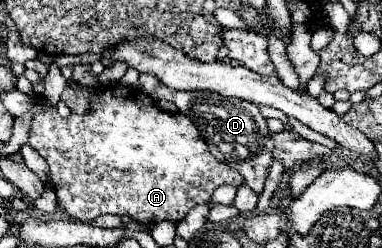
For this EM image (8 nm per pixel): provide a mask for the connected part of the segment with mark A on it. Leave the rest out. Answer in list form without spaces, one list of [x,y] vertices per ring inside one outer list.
[[[117,87],[97,89],[97,91],[95,91],[95,97],[91,99],[91,109],[85,111],[85,113],[71,113],[69,117],[61,117],[59,111],[57,111],[57,107],[49,105],[49,103],[41,97],[41,99],[39,99],[39,111],[33,115],[33,121],[31,121],[29,145],[49,163],[49,169],[51,169],[51,185],[53,185],[53,189],[57,191],[59,207],[61,207],[63,211],[67,211],[69,217],[79,219],[79,221],[93,221],[95,217],[107,215],[107,213],[111,213],[111,215],[129,215],[129,217],[133,217],[137,223],[143,223],[143,225],[157,223],[157,221],[163,221],[163,219],[167,219],[167,221],[181,221],[181,219],[189,213],[189,209],[193,209],[193,207],[199,205],[199,203],[207,203],[207,201],[211,199],[213,191],[215,191],[219,185],[229,183],[229,185],[239,187],[239,185],[243,183],[243,177],[241,177],[237,171],[233,171],[229,165],[217,161],[217,159],[211,155],[211,151],[209,151],[207,143],[203,141],[199,129],[191,123],[191,119],[189,119],[187,115],[183,115],[183,113],[171,115],[171,113],[165,113],[165,111],[157,109],[155,103],[153,103],[153,99],[151,99],[149,95],[145,95],[143,91],[137,91],[137,97],[133,97],[131,91],[129,91],[127,95],[117,95]]]

